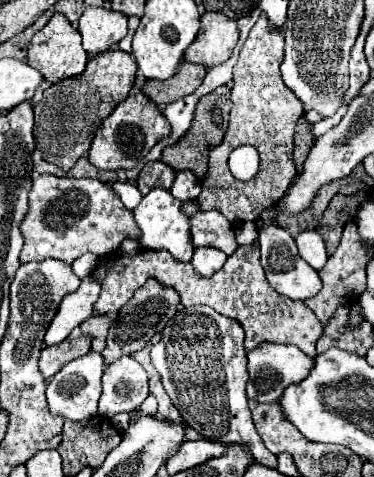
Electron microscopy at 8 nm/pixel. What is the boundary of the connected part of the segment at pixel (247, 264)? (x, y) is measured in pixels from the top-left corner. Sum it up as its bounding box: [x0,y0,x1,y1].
[95,246,323,358]

